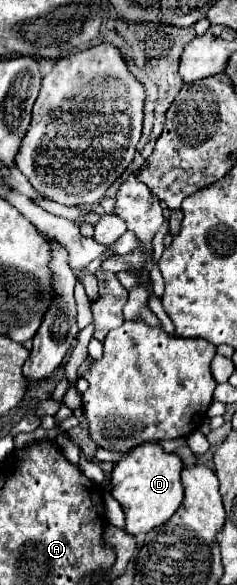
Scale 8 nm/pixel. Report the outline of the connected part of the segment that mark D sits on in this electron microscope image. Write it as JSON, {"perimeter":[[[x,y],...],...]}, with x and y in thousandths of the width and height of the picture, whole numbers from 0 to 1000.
{"perimeter":[[[608,757],[565,764],[557,774],[506,785],[464,812],[464,843],[506,860],[532,897],[523,908],[549,915],[624,911],[667,897],[692,897],[759,867],[776,853],[776,836],[759,826],[768,788],[734,774],[684,771],[658,757]]]}

